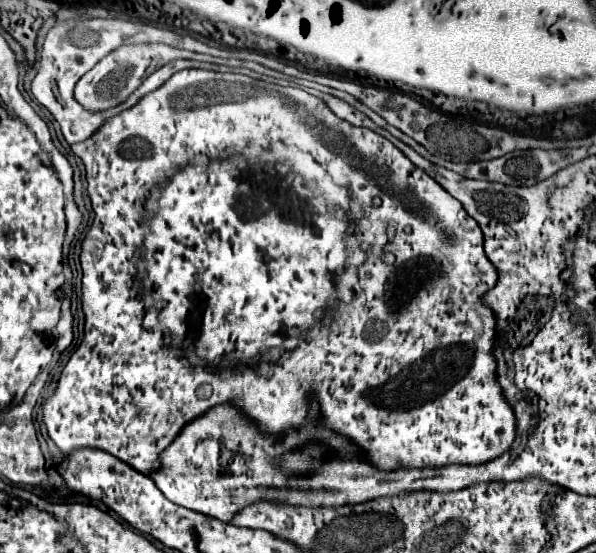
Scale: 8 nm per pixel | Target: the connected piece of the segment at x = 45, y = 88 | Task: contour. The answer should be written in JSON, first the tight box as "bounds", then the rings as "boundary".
{"bounds":[32,19,234,143],"boundary":[[[66,19],[66,21],[58,21],[46,35],[42,49],[38,51],[38,59],[36,59],[36,77],[32,79],[32,93],[36,97],[36,101],[40,105],[44,105],[54,119],[60,123],[62,135],[66,137],[66,141],[78,143],[82,139],[88,139],[108,117],[114,117],[118,113],[122,113],[124,109],[130,109],[132,105],[136,105],[146,93],[158,89],[166,79],[170,79],[176,71],[180,69],[214,69],[214,71],[234,71],[234,67],[224,67],[224,65],[212,65],[212,63],[200,63],[200,61],[172,61],[168,65],[164,65],[162,69],[154,71],[144,83],[142,87],[138,87],[128,99],[126,103],[120,103],[108,111],[88,111],[84,107],[80,107],[80,103],[76,103],[74,99],[74,85],[78,83],[78,79],[90,71],[98,59],[102,59],[102,55],[118,49],[120,45],[126,43],[166,43],[172,47],[180,47],[180,49],[188,49],[188,51],[196,51],[196,53],[208,53],[208,55],[220,55],[220,49],[208,47],[204,43],[200,43],[198,39],[186,35],[178,35],[174,31],[168,29],[160,29],[154,25],[146,25],[140,21],[128,21],[128,19]]]}

